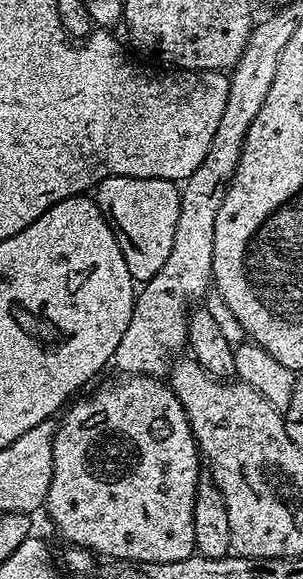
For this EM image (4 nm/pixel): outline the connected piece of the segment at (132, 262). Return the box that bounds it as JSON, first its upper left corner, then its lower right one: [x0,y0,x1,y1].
[95,175,181,285]

